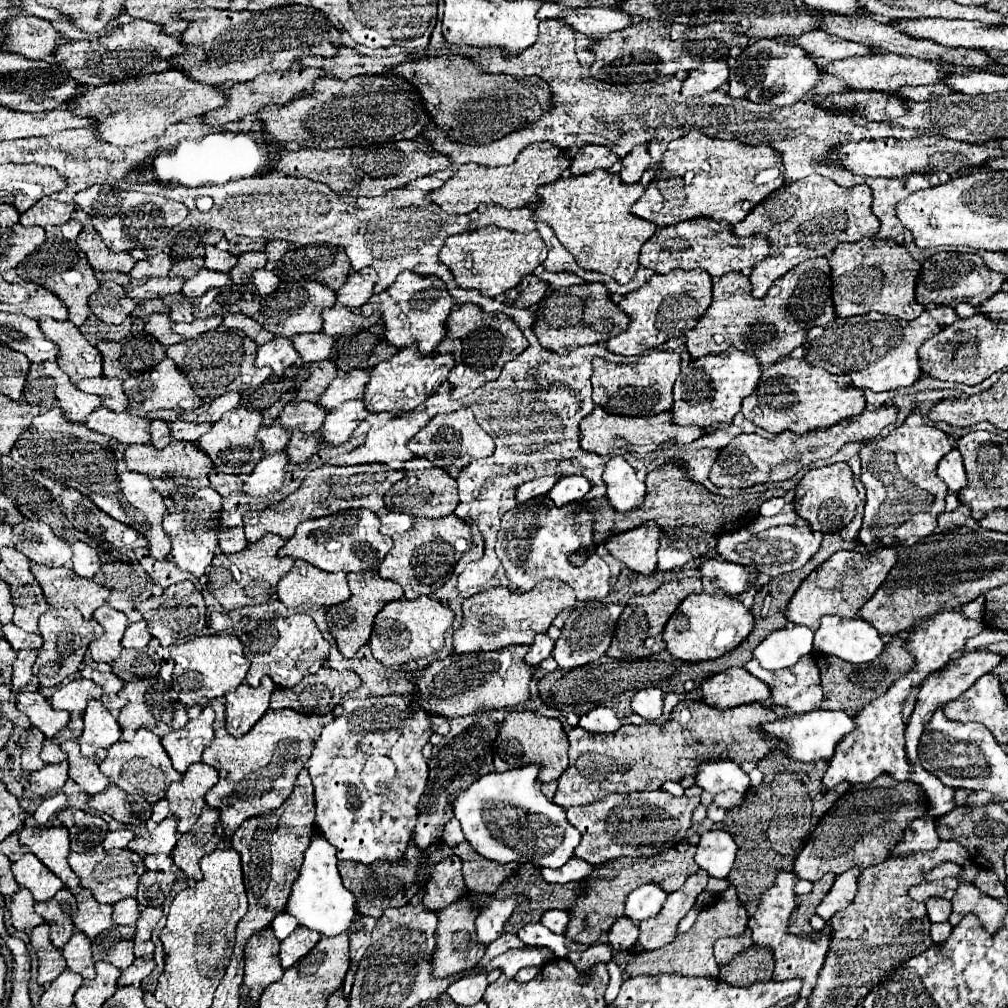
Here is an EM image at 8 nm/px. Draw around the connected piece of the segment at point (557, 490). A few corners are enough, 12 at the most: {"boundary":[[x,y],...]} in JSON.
{"boundary":[[583,475],[561,477],[549,491],[555,505],[581,501],[591,491]]}

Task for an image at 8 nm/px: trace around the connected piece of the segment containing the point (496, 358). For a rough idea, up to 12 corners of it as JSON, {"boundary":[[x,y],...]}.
{"boundary":[[459,305],[439,353],[453,397],[495,381],[527,349],[511,317]]}

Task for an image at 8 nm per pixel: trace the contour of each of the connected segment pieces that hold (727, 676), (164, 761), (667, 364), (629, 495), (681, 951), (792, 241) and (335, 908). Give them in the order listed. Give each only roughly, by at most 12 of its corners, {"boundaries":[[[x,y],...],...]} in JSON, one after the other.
{"boundaries":[[[743,667],[707,679],[703,701],[721,709],[771,699]],[[139,729],[99,769],[151,805],[181,775],[161,737]],[[681,355],[593,357],[593,401],[613,415],[673,405]],[[623,455],[603,471],[609,503],[629,511],[643,503],[645,483]],[[733,883],[671,945],[639,951],[635,975],[719,977],[713,943],[747,929]],[[809,175],[763,199],[739,237],[763,233],[753,297],[809,257],[879,231],[867,185]],[[313,837],[287,901],[299,925],[355,931],[335,847]]]}

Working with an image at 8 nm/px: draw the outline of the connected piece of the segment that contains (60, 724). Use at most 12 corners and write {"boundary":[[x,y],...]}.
{"boundary":[[39,691],[17,693],[17,709],[45,737],[67,727],[57,711]]}

